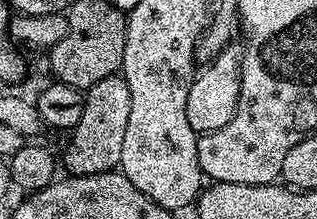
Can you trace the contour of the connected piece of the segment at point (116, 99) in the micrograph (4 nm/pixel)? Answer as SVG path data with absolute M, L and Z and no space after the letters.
M120 75L100 79L100 83L85 90L80 123L76 123L69 134L70 146L66 149L65 172L83 177L117 170L122 164L120 151L124 151L124 131L128 128L128 114L131 111L132 99L128 96L128 83Z

